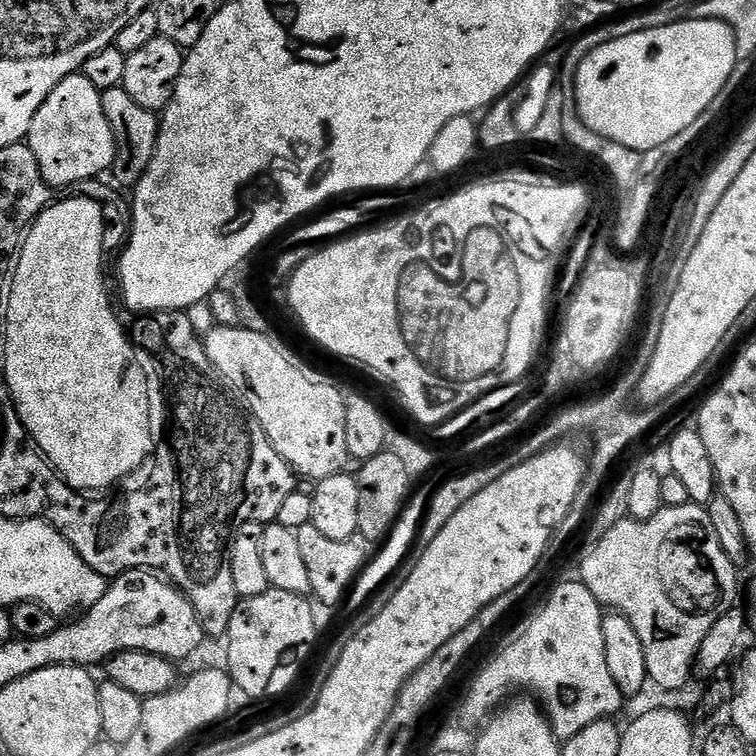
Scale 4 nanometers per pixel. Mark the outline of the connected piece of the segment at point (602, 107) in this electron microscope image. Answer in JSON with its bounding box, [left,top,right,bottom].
[574,18,737,154]

